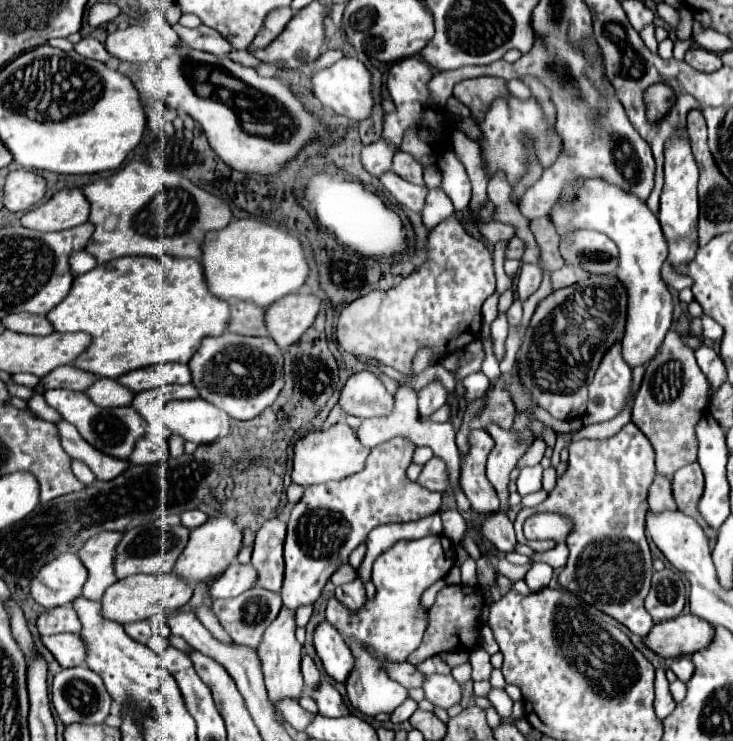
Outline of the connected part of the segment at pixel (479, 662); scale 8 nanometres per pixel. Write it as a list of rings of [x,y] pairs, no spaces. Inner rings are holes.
[[[481,646],[469,654],[469,664],[473,668],[473,674],[471,674],[473,680],[489,680],[493,666],[489,662],[489,654]]]

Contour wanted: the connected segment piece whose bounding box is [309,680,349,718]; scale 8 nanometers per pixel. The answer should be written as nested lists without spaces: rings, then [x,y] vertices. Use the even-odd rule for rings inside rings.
[[[321,680],[321,684],[317,688],[313,688],[309,692],[309,696],[317,702],[317,708],[319,708],[321,716],[339,718],[339,716],[347,716],[349,714],[347,706],[345,706],[345,702],[341,698],[341,694],[327,680]]]

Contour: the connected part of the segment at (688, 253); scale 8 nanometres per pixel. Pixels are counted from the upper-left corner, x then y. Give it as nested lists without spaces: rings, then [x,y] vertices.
[[[677,128],[665,146],[665,186],[661,192],[661,210],[659,210],[661,230],[663,230],[665,242],[669,246],[669,256],[663,264],[661,278],[667,286],[673,286],[673,288],[689,288],[691,286],[691,278],[671,272],[671,266],[691,260],[697,250],[697,216],[699,216],[697,178],[699,178],[699,170],[693,160],[693,154],[691,154],[689,134],[685,128]]]

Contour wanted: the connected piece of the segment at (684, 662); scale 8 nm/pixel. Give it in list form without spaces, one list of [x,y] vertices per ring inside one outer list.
[[[681,656],[681,658],[675,658],[673,664],[671,664],[671,670],[677,674],[677,678],[681,682],[687,682],[691,676],[693,676],[693,662],[689,656]]]

